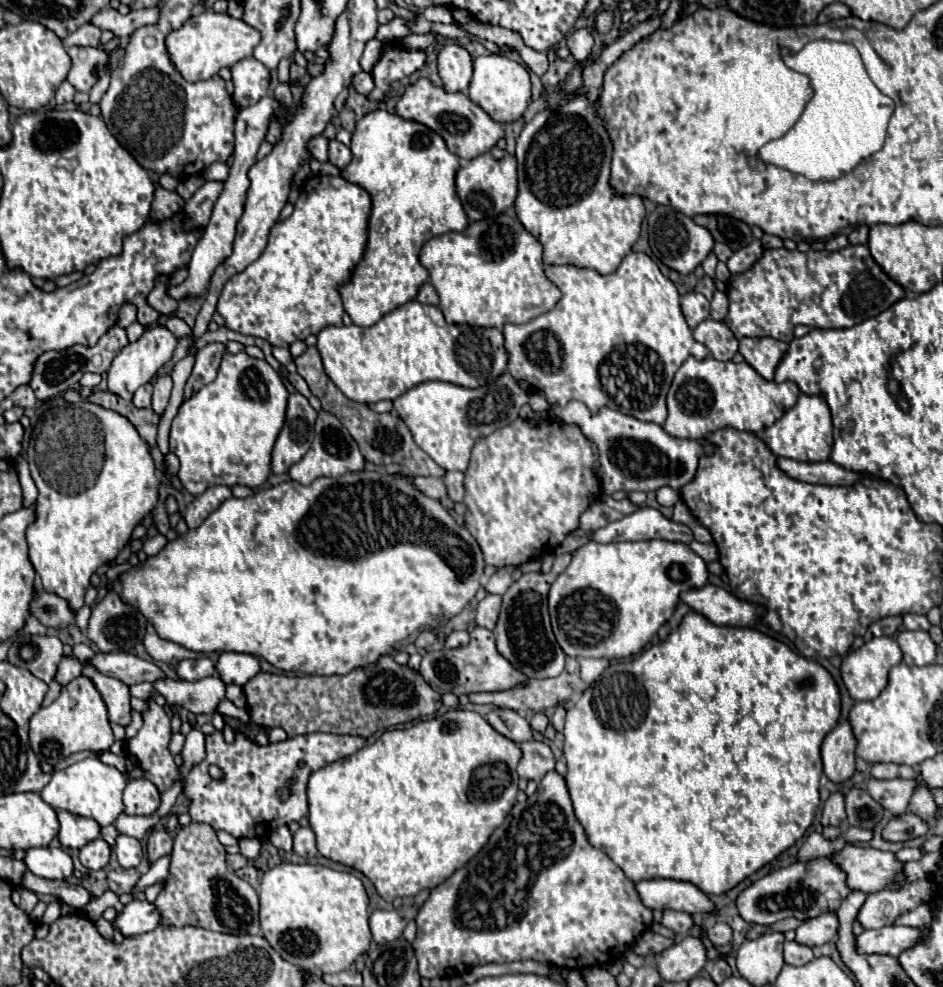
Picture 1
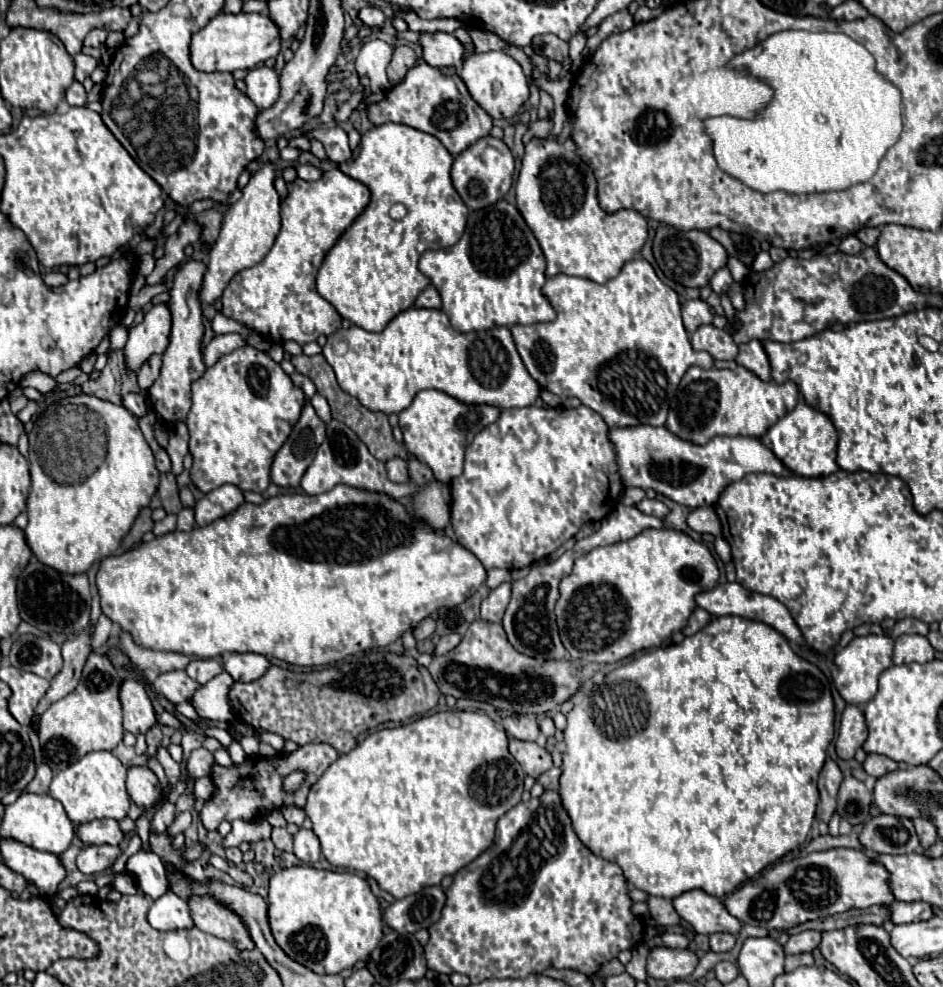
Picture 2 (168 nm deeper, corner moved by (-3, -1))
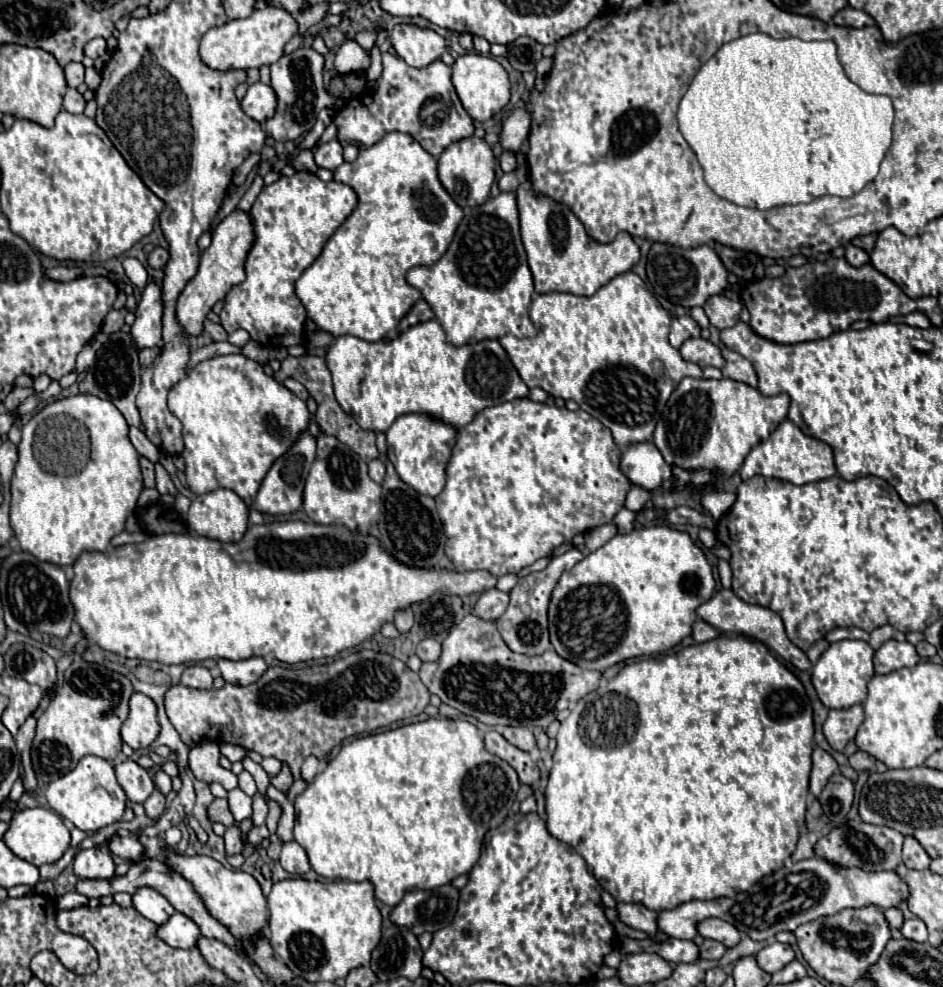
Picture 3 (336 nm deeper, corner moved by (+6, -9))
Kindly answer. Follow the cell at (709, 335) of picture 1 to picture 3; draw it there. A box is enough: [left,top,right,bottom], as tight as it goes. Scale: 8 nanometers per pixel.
[680,337,724,369]

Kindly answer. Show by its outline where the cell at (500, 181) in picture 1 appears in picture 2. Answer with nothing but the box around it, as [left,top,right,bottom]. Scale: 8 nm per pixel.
[451,137,515,209]

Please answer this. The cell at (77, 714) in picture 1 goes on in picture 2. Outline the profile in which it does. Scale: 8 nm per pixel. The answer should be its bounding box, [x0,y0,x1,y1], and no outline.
[39,653,123,773]

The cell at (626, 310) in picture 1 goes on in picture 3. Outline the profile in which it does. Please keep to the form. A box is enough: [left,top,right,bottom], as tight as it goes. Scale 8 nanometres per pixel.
[500,271,702,451]

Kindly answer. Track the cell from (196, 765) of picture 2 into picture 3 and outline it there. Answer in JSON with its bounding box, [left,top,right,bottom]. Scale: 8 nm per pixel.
[188,741,238,791]

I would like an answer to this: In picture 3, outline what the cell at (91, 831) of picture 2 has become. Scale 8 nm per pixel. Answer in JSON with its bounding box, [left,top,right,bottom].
[108,835,146,863]

